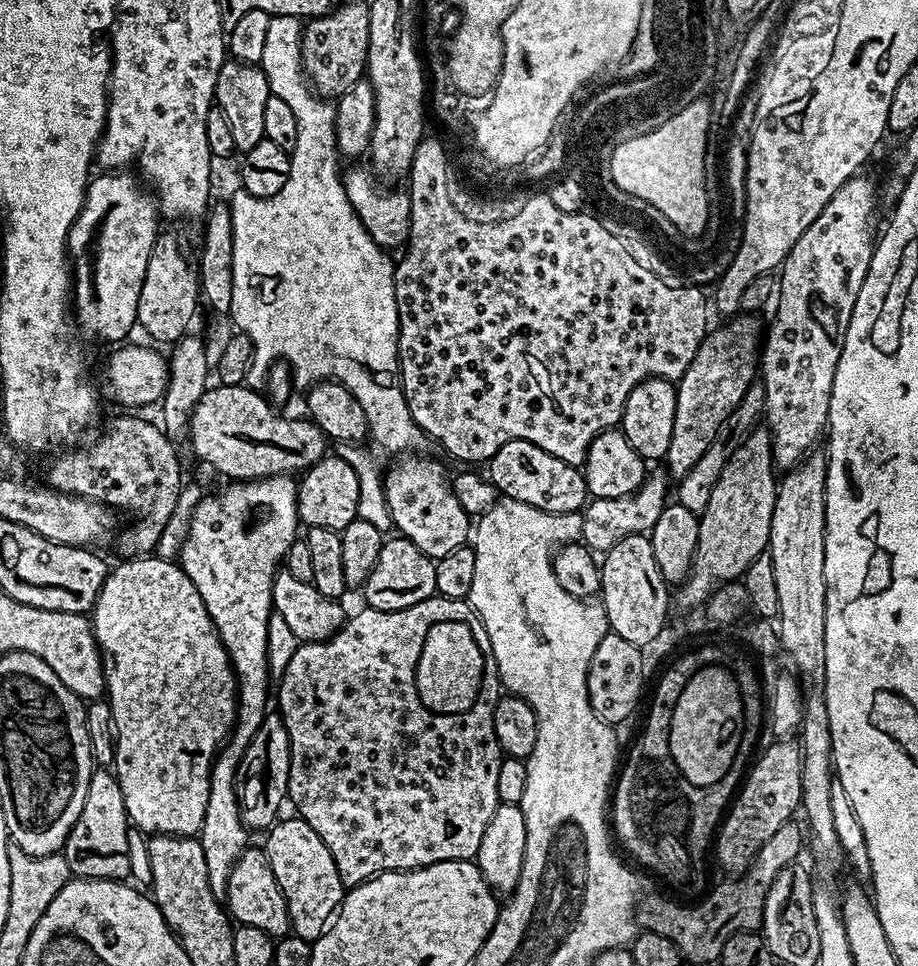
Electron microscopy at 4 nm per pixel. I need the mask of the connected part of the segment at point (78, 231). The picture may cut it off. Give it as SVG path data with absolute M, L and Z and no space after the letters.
M108 170L100 174L104 176L93 175L84 191L84 205L68 231L68 255L74 269L74 320L81 333L84 331L96 340L120 342L131 328L137 327L138 294L142 294L142 278L146 278L146 266L152 247L156 245L158 205L153 193L130 173L128 170Z

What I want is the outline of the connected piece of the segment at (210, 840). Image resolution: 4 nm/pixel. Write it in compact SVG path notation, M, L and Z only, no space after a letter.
M291 475L286 476L267 476L261 480L245 480L243 482L228 482L225 483L225 488L221 492L216 492L213 496L205 495L196 504L192 510L192 517L188 519L188 533L184 536L184 542L180 545L178 553L178 563L184 569L184 573L190 578L190 582L194 582L194 586L198 586L198 594L202 596L202 602L206 606L206 610L212 619L212 625L216 628L217 635L220 636L221 643L224 644L225 651L228 652L228 661L232 664L232 671L236 675L236 683L238 685L238 707L236 709L236 722L230 733L230 739L219 749L218 755L212 762L212 773L208 781L210 782L210 796L206 802L206 814L202 818L202 826L198 833L198 839L202 846L202 854L206 858L206 870L210 878L210 890L217 896L223 897L228 890L228 879L230 878L230 870L238 862L238 858L244 849L249 847L250 836L249 829L244 827L240 820L240 803L236 801L236 771L240 765L241 758L244 757L246 746L250 746L250 742L254 738L254 734L258 730L260 723L264 721L268 704L268 676L270 677L270 669L268 667L268 620L274 615L272 607L272 584L276 581L276 573L281 571L284 556L290 550L292 543L298 538L298 525L300 524L300 515L296 510L296 486L297 481Z

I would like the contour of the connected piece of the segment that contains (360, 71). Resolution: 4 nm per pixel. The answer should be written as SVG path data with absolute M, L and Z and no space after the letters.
M344 4L333 7L324 16L313 16L304 24L300 43L302 66L309 84L325 98L341 96L365 75L370 38L369 5Z

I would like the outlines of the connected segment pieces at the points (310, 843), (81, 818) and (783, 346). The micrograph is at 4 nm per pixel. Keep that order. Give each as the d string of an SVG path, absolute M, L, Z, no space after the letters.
M281 819L267 829L268 841L262 844L262 851L268 856L270 870L274 870L274 878L284 895L291 931L306 941L314 942L333 919L344 898L346 885L340 881L338 866L334 866L326 842L310 830L305 820L291 819Z
M108 770L93 771L90 786L86 790L86 802L82 802L82 814L78 814L78 822L74 822L62 849L73 877L82 880L123 881L130 872L127 854L129 827L122 786L116 781L115 775Z
M857 174L848 179L830 202L826 202L826 210L806 226L806 234L794 242L790 254L786 257L783 264L778 269L778 295L775 297L776 313L772 316L772 325L767 325L766 335L762 340L762 351L758 357L758 376L764 385L764 411L763 419L766 421L769 436L772 437L772 463L777 469L791 470L813 451L816 443L821 443L822 433L825 431L828 422L828 411L830 410L830 394L834 386L834 374L838 370L838 358L840 348L844 344L844 335L850 326L850 314L854 314L854 302L858 298L858 290L862 290L862 282L866 282L866 270L870 270L872 261L872 250L874 241L878 236L878 224L876 228L876 196L878 200L878 184L875 184L870 177L865 174Z

